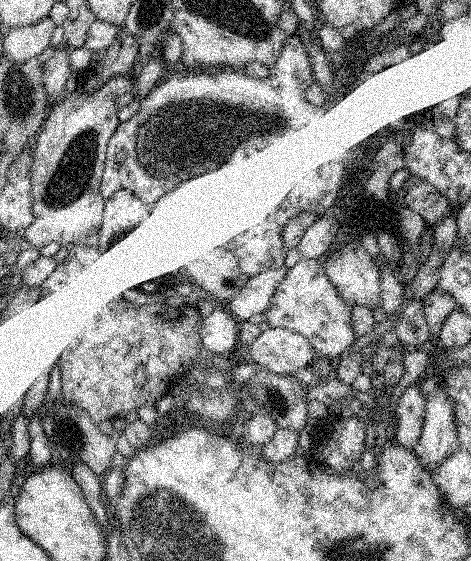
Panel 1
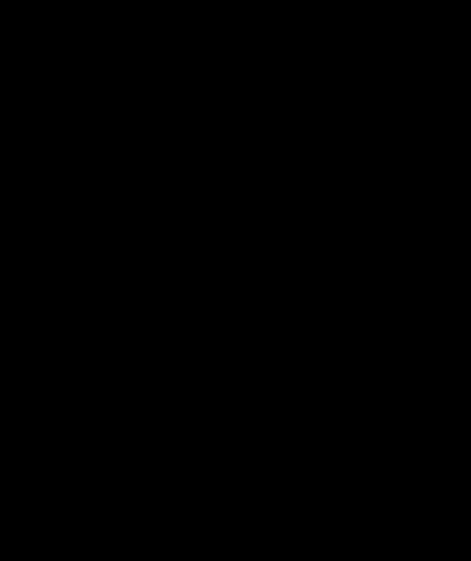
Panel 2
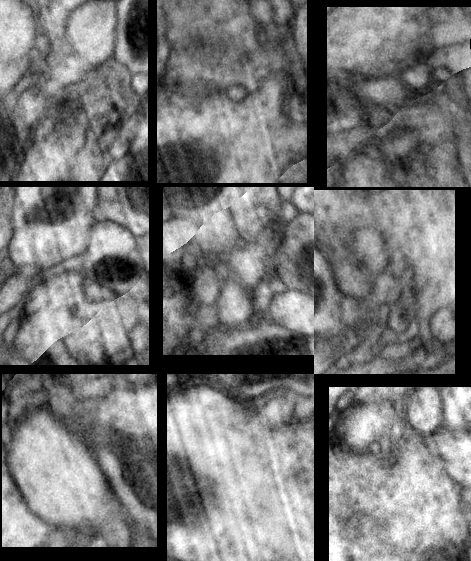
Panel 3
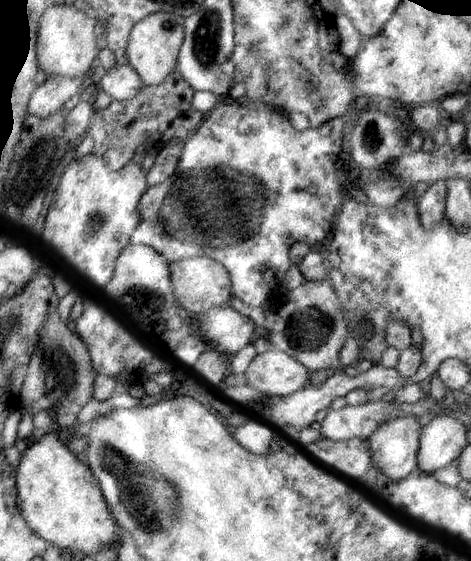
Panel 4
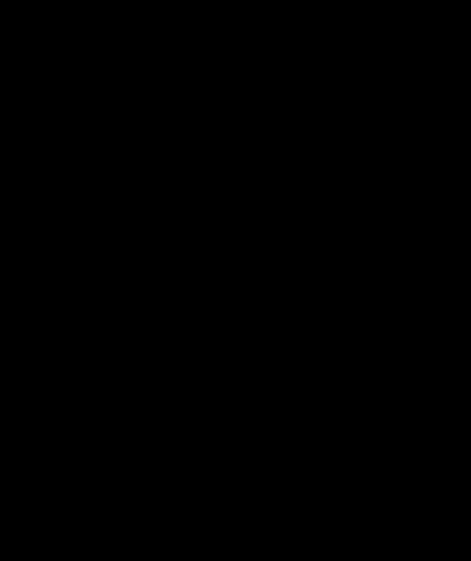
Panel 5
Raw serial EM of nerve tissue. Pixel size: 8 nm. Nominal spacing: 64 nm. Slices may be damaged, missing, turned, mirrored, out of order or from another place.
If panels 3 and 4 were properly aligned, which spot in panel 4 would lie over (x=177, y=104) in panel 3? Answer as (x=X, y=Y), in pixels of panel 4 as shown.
(x=235, y=125)

